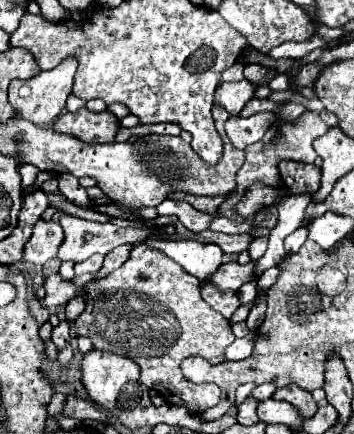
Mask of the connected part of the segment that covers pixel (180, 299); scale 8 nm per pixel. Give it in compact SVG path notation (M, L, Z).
M134 245L130 251L128 261L112 271L108 277L88 283L82 289L76 289L72 281L62 281L58 275L52 275L44 281L44 299L42 305L66 305L68 299L78 295L80 291L88 291L86 299L86 309L82 315L74 321L76 333L92 339L94 349L98 351L110 351L114 355L122 355L132 359L134 363L140 365L140 381L148 387L158 391L166 403L170 405L184 405L190 413L202 413L208 407L214 407L220 401L220 387L214 383L190 383L182 369L180 363L186 357L204 357L208 363L216 365L226 361L224 359L224 347L232 343L236 337L230 331L230 323L220 317L200 295L200 279L192 277L186 273L180 265L176 265L170 257L162 255L156 249L150 249L146 245Z

